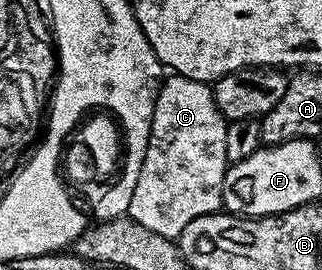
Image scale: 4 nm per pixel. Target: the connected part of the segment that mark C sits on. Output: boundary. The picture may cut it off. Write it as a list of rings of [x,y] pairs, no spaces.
[[[169,75],[160,85],[146,158],[138,182],[134,182],[127,215],[138,222],[138,226],[154,230],[154,234],[179,238],[194,218],[221,211],[224,175],[230,167],[226,158],[228,125],[229,121],[218,110],[211,83]]]

